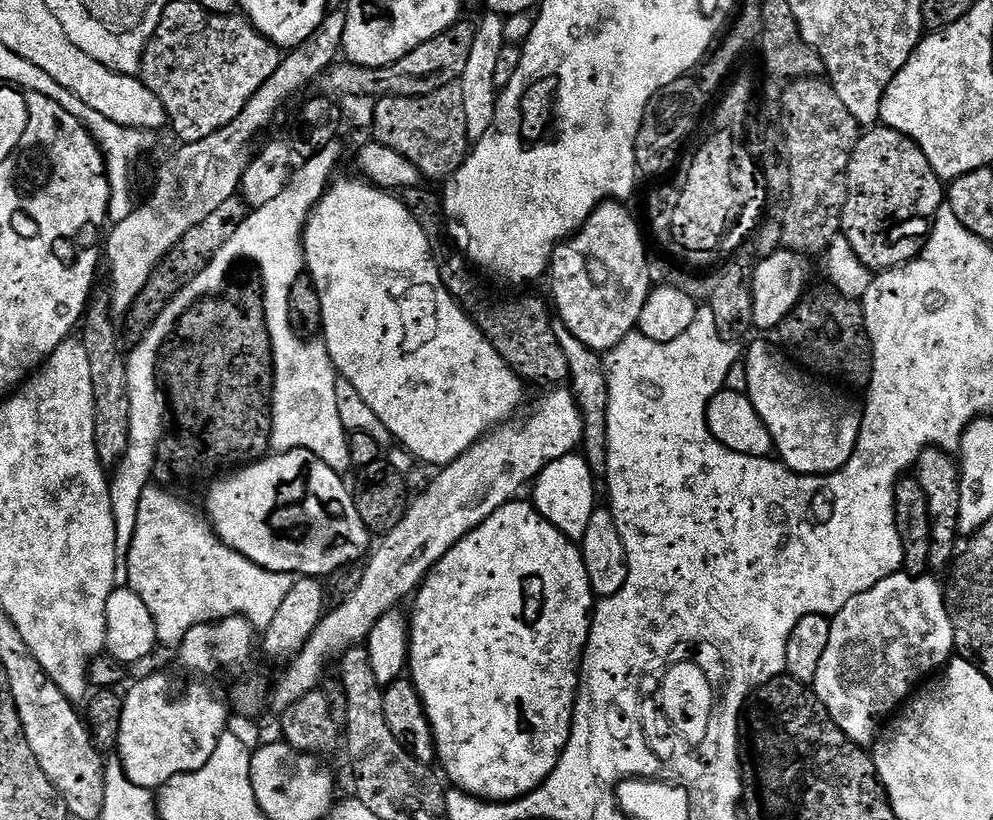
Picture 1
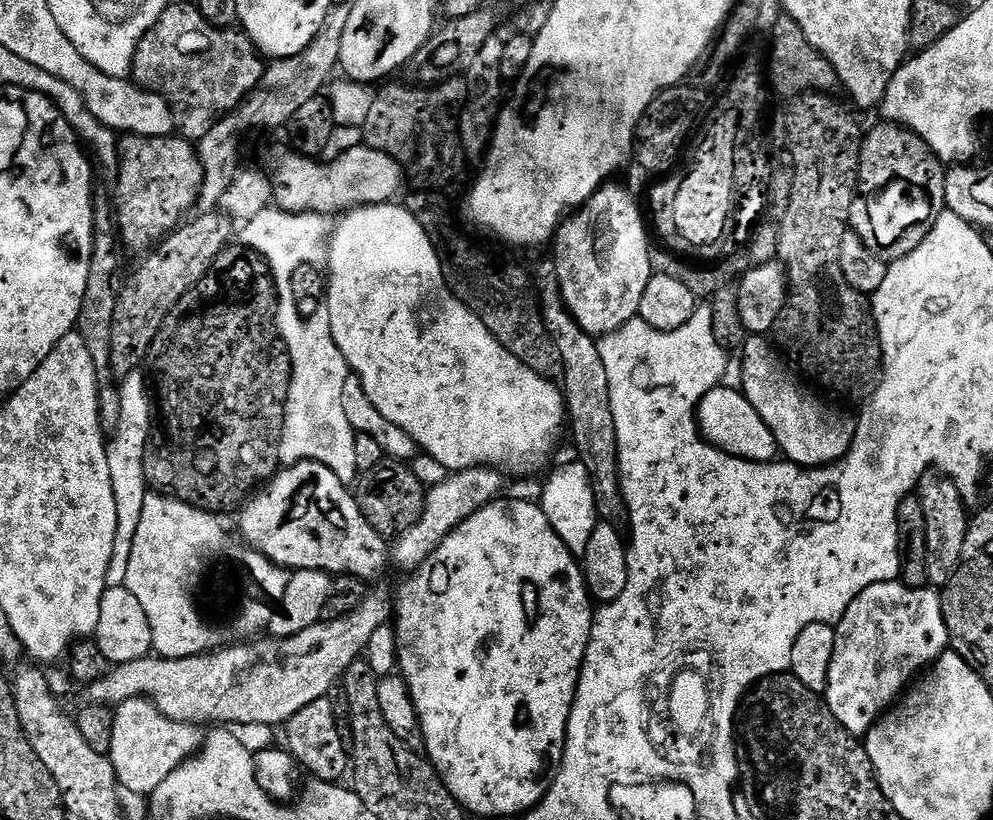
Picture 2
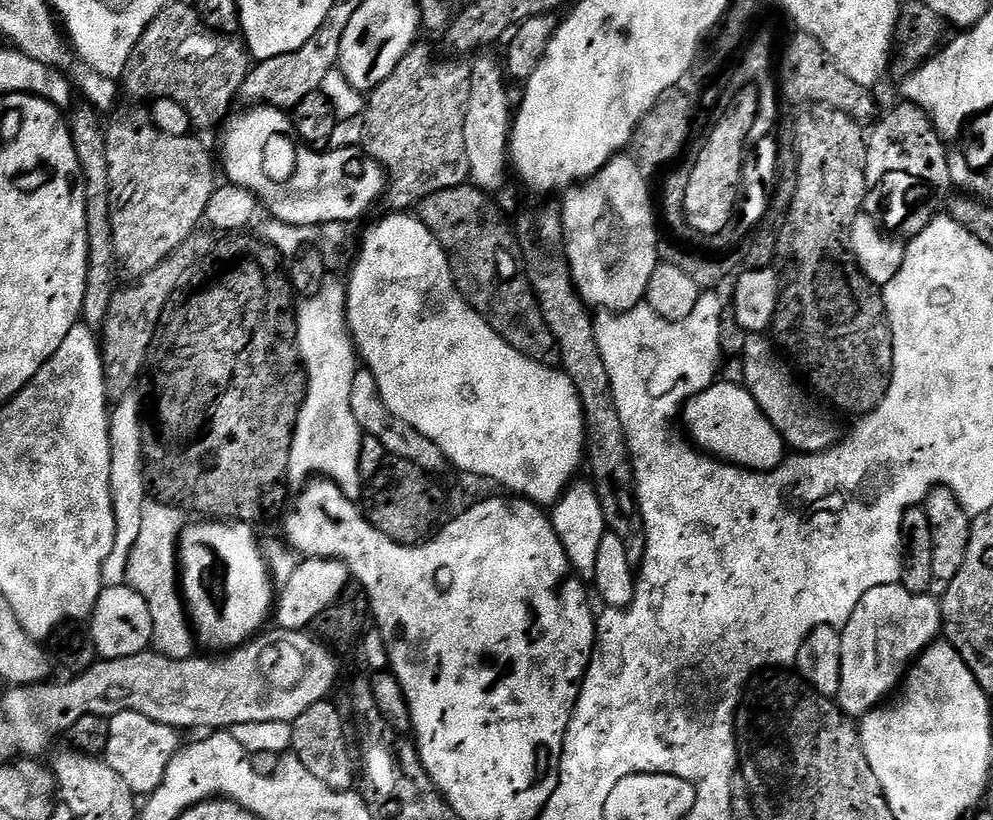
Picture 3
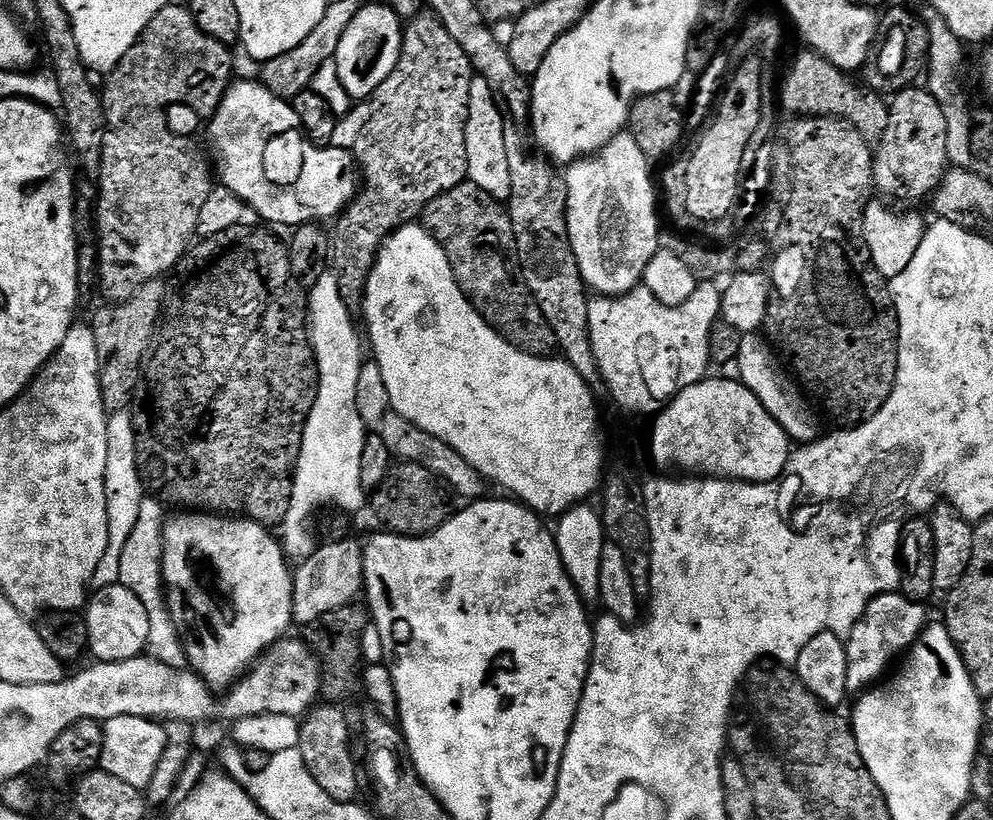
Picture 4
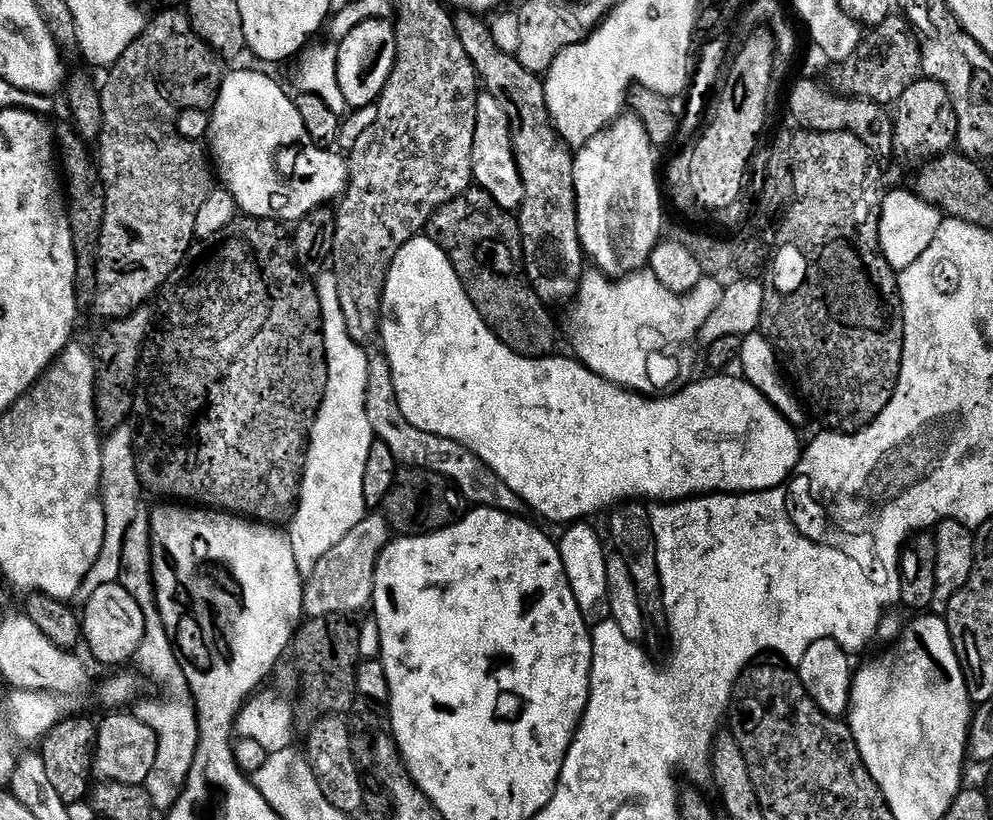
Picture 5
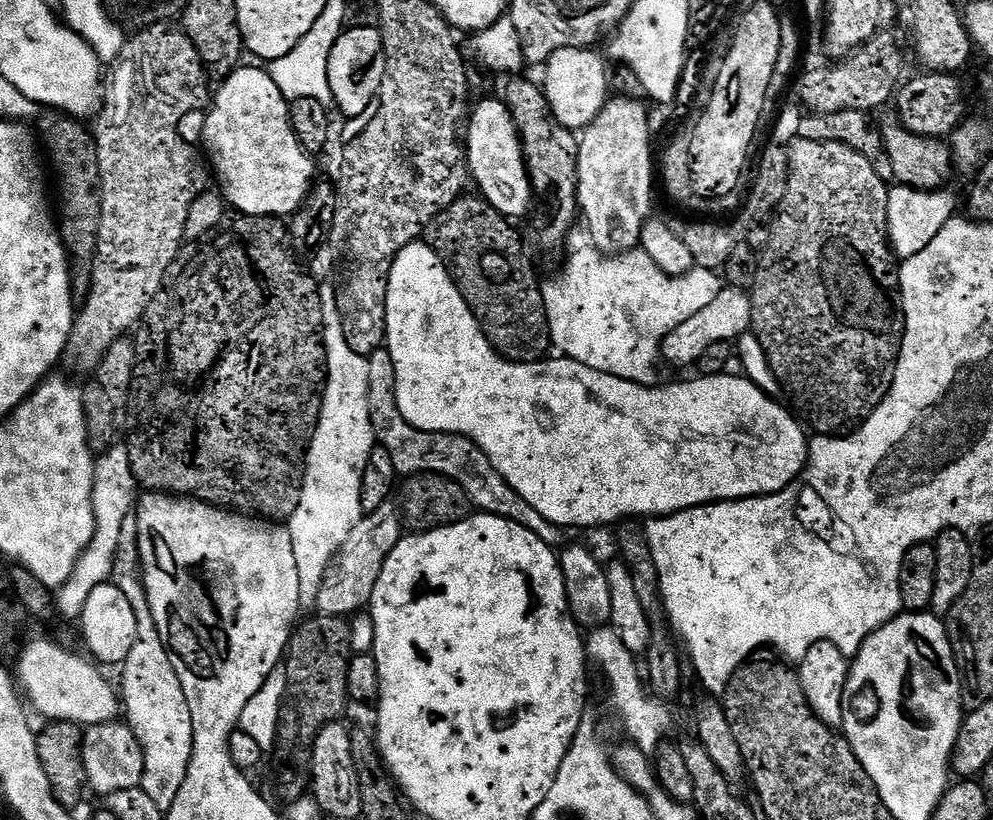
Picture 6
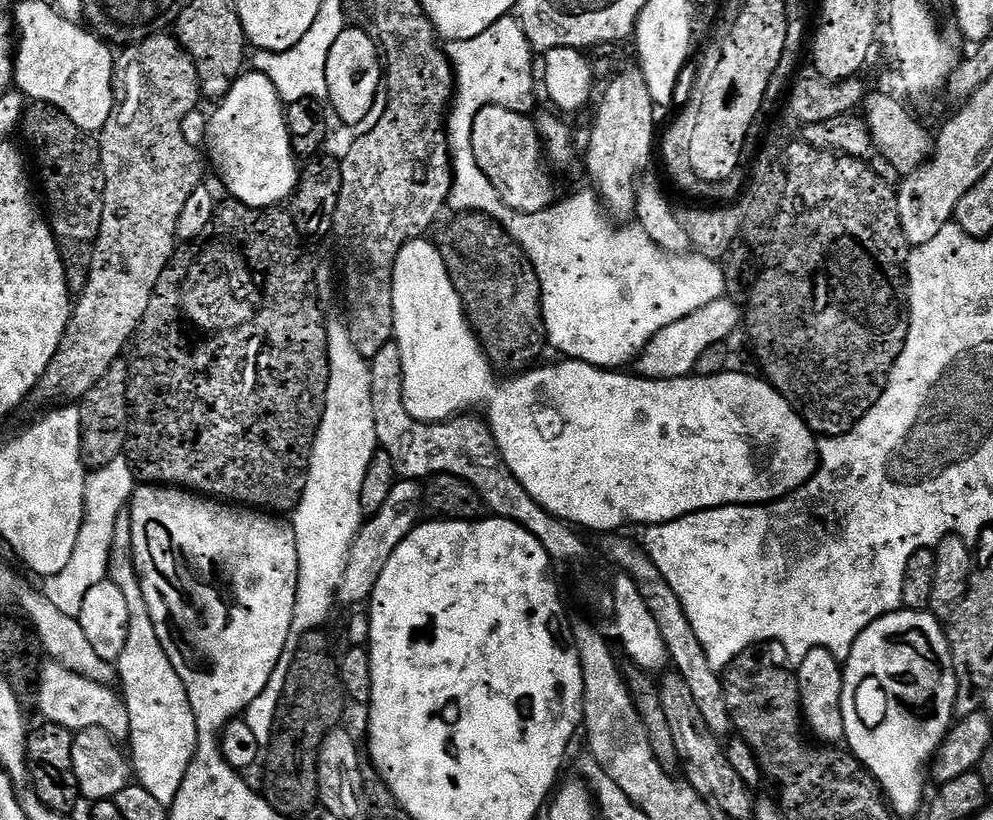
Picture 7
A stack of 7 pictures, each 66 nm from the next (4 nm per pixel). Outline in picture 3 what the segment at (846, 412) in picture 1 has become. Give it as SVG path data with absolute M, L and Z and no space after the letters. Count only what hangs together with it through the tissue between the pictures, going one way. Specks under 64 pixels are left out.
M760 334L749 335L742 357L742 363L744 363L743 387L747 388L748 393L758 402L758 406L766 414L766 418L770 418L770 422L778 430L778 434L784 439L785 445L789 449L800 454L815 454L836 447L838 435L836 436L835 422L830 417L823 416L814 405L807 404L809 393L801 387L797 377L786 367L785 361L778 355L777 349L767 339L765 339L766 341L764 339L765 337Z

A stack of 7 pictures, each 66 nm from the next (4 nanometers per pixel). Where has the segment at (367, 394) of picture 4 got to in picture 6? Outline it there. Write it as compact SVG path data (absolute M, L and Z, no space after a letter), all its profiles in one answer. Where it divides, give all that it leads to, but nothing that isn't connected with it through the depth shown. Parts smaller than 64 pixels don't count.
M387 347L380 348L377 352L373 352L367 357L368 369L370 370L370 386L368 387L368 405L370 406L370 422L372 423L372 431L376 434L379 447L390 450L390 458L394 458L394 466L397 473L401 477L407 478L416 475L417 472L437 472L443 476L450 477L454 482L458 482L462 486L462 490L466 490L466 494L472 499L473 505L481 513L490 516L501 516L507 520L518 522L522 526L526 526L534 534L538 534L538 538L542 538L542 542L553 546L559 545L562 530L556 524L552 524L546 518L542 518L542 514L538 514L538 510L534 510L534 506L530 506L521 496L512 489L502 478L502 474L498 474L498 470L494 468L490 462L490 458L481 450L480 447L468 436L456 436L450 432L423 432L414 426L410 426L410 422L406 422L406 418L402 418L402 414L398 410L398 402L396 401L396 375L394 374L394 362L392 361L392 353Z

